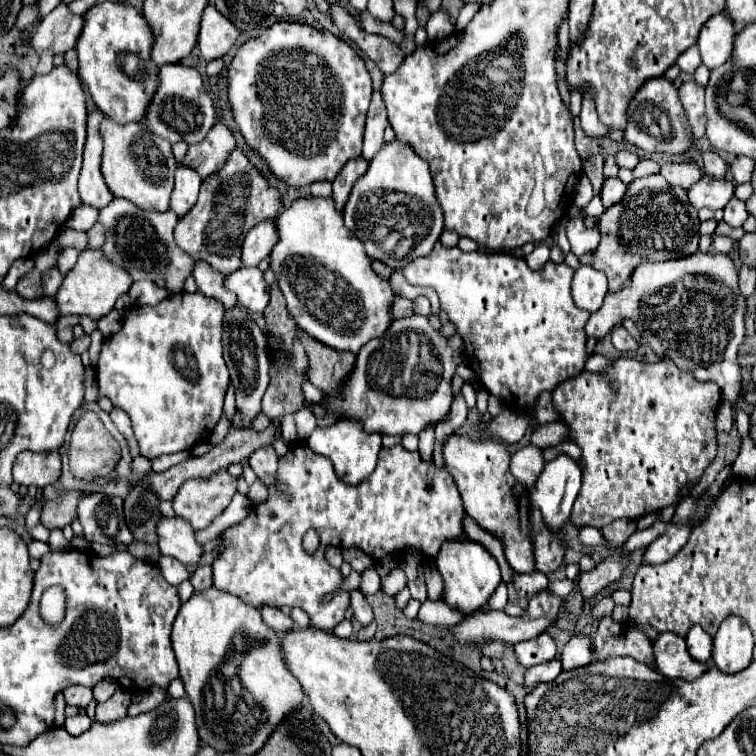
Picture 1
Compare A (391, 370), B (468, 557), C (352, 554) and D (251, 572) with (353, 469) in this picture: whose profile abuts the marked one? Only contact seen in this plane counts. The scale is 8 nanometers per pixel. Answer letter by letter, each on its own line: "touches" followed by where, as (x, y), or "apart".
A: touches (361, 426)
B: apart
C: apart
D: touches (335, 470)

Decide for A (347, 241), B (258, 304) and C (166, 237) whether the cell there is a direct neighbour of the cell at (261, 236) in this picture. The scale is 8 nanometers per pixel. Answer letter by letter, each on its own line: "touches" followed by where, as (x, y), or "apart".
A: touches (276, 235)
B: touches (249, 266)
C: apart

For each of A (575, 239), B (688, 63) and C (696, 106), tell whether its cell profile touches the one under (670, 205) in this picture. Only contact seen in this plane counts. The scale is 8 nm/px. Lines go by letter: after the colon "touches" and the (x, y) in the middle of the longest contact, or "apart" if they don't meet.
A: touches (599, 240)
B: apart
C: apart

